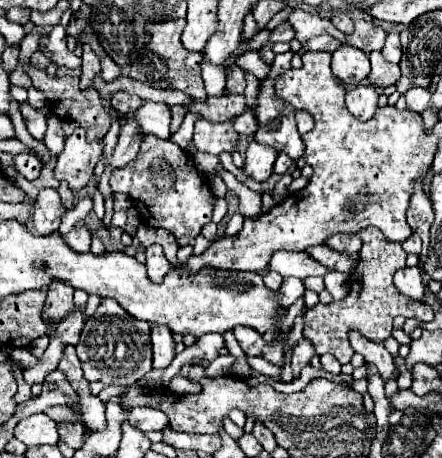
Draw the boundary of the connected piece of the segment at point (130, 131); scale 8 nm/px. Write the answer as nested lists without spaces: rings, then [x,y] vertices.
[[[126,122],[126,124],[122,126],[118,144],[116,144],[112,156],[110,156],[110,164],[104,168],[104,172],[102,172],[102,176],[100,176],[100,182],[98,182],[98,190],[100,190],[100,194],[102,194],[104,198],[108,198],[108,196],[114,194],[112,188],[110,188],[110,184],[108,184],[112,172],[114,172],[116,168],[120,168],[120,166],[126,166],[130,160],[136,158],[138,148],[140,148],[140,142],[142,142],[142,134],[138,132],[136,124],[134,124],[134,122]]]

